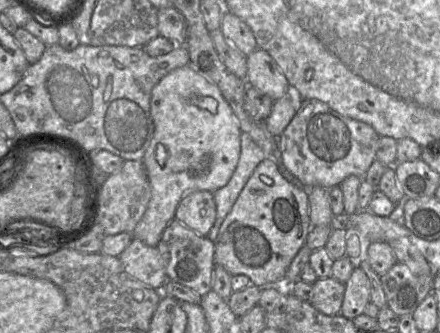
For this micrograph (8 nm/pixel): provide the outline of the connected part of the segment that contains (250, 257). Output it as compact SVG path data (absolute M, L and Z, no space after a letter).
M266 158L256 167L221 225L214 242L214 264L222 266L232 276L249 277L251 284L260 288L281 284L294 257L304 246L312 227L308 189L289 182L281 174L277 162Z

